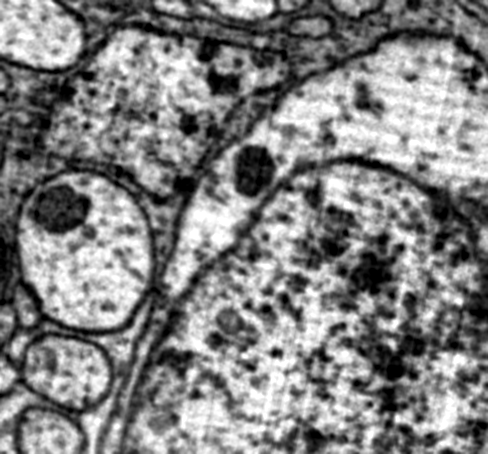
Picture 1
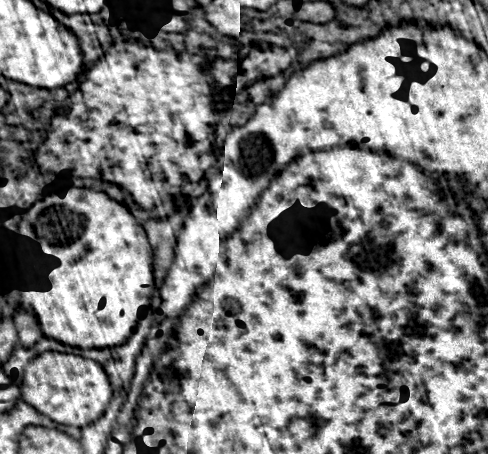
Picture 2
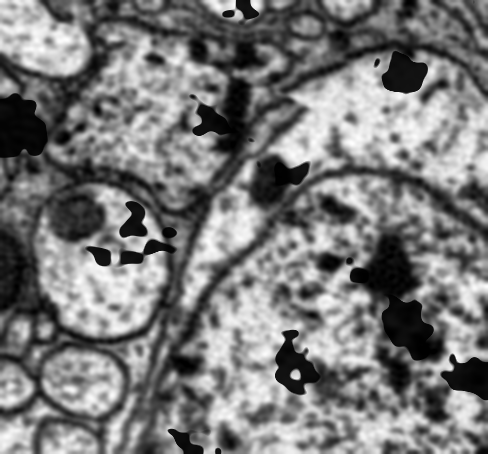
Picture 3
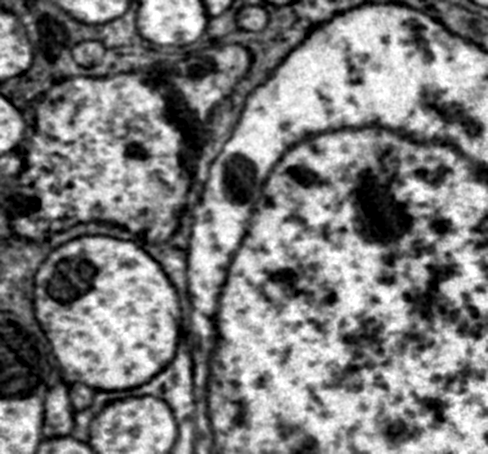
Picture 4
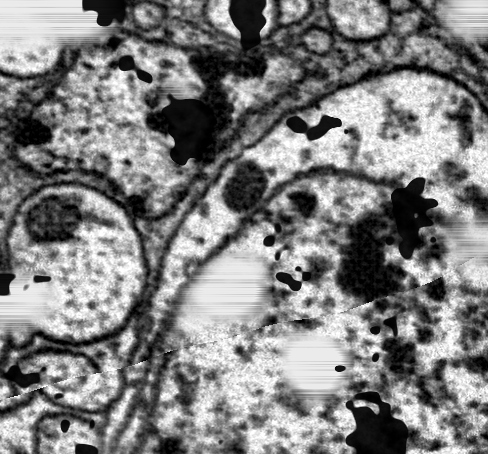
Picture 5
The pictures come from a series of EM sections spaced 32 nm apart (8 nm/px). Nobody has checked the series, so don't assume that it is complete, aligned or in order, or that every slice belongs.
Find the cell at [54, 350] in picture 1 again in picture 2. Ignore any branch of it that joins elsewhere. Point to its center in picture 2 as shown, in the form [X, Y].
[74, 391]

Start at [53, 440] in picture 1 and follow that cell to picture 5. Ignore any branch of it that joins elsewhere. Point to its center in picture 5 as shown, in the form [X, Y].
[68, 445]

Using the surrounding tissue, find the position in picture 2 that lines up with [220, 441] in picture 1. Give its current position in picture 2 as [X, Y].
[221, 425]

